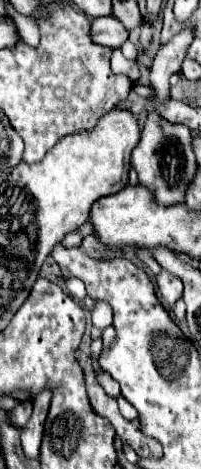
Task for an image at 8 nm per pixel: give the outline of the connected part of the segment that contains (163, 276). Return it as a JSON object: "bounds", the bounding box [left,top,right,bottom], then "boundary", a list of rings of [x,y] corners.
{"bounds":[157,270,183,304],"boundary":[[[163,270],[157,276],[157,286],[159,286],[159,292],[167,304],[175,304],[183,296],[183,282],[171,272]]]}

